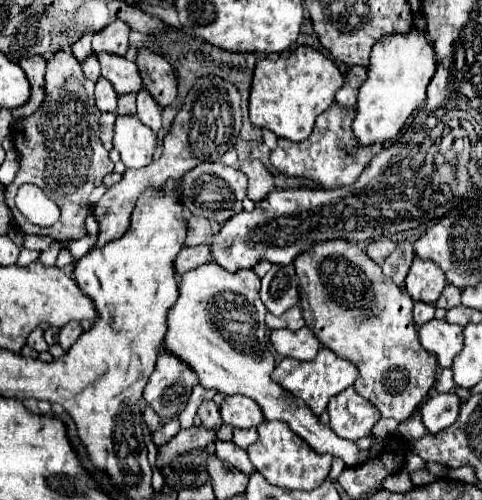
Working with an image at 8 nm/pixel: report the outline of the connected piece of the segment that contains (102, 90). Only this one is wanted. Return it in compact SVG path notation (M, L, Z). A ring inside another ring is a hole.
M103 76L95 84L95 104L101 112L115 112L117 110L117 92L113 90L111 82Z

